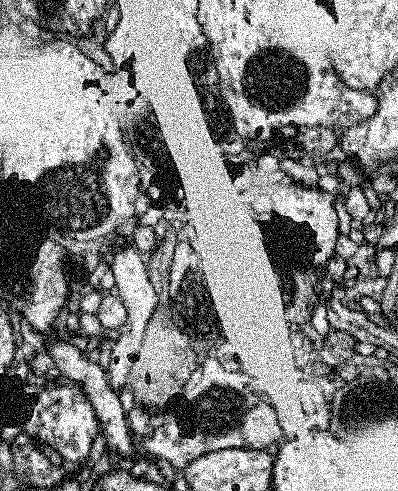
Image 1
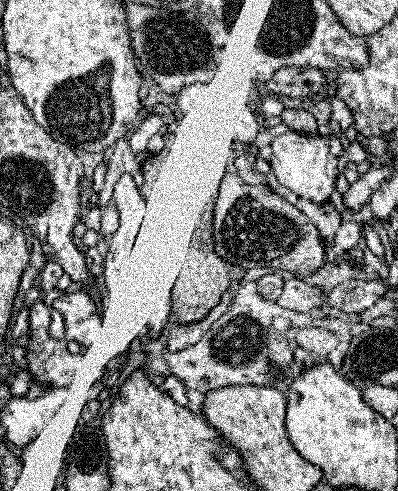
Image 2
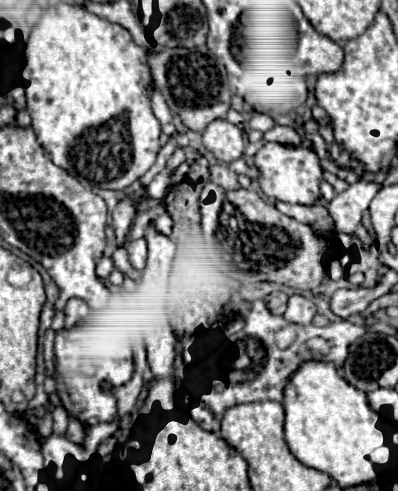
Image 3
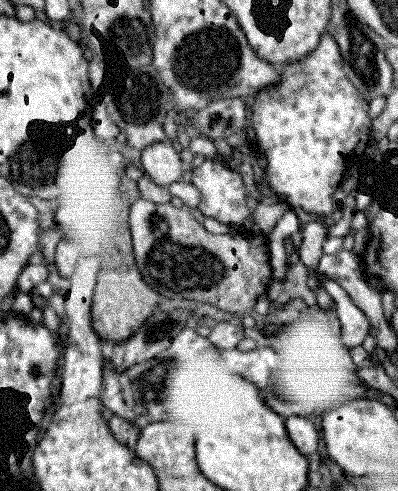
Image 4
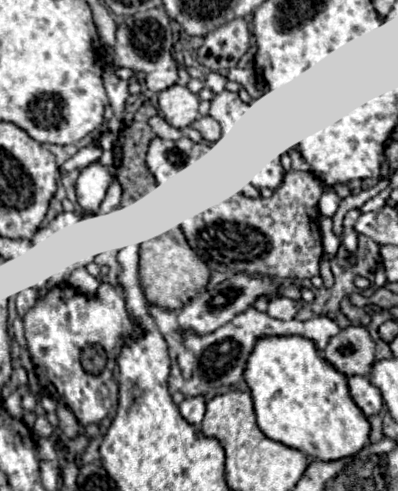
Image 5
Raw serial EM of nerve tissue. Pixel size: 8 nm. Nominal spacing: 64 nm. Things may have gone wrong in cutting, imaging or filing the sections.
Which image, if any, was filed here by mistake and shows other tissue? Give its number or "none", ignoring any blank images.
none

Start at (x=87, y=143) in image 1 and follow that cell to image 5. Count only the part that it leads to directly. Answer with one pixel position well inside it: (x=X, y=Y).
(x=38, y=52)

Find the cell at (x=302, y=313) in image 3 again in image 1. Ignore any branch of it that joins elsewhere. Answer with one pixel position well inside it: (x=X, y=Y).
(x=298, y=350)

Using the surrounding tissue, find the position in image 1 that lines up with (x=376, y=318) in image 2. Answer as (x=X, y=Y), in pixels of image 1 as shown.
(x=359, y=369)

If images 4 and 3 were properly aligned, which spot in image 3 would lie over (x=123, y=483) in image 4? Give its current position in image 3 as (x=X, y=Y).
(x=211, y=466)

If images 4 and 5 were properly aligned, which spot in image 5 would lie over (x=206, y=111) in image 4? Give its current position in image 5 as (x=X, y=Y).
(x=214, y=42)

